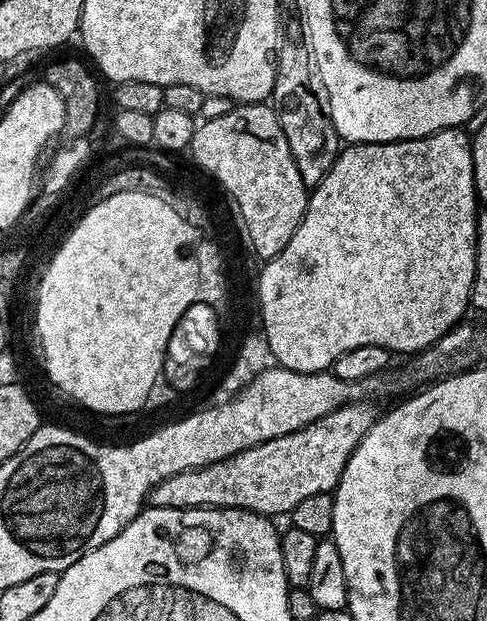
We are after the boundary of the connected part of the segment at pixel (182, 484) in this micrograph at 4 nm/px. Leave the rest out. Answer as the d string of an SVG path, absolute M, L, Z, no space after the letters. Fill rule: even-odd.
M352 400L321 416L321 420L313 420L313 424L297 432L289 432L289 436L277 436L225 460L177 472L177 476L169 476L151 489L150 505L178 510L233 508L268 516L290 515L301 500L331 494L338 486L349 456L353 456L357 444L375 423L377 411L371 402L374 401Z

